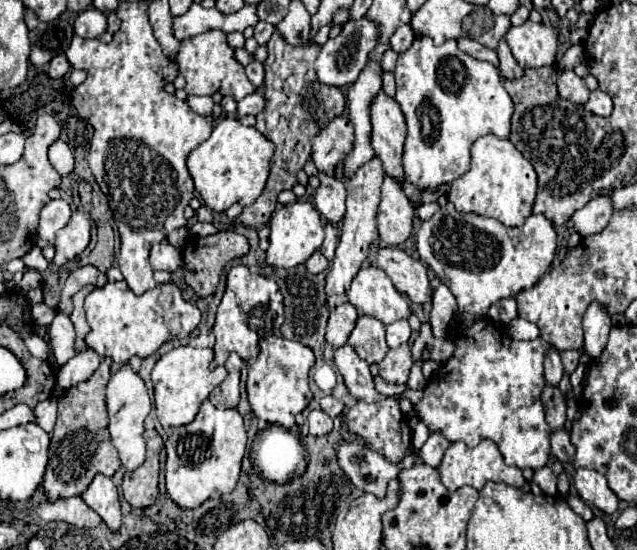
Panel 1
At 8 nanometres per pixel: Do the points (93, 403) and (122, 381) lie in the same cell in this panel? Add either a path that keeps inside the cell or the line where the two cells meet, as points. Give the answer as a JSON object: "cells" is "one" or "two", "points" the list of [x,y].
{"cells":"two","points":[[111,374],[110,382],[105,390],[105,400],[109,415],[108,429],[112,443],[118,452],[121,466]]}

